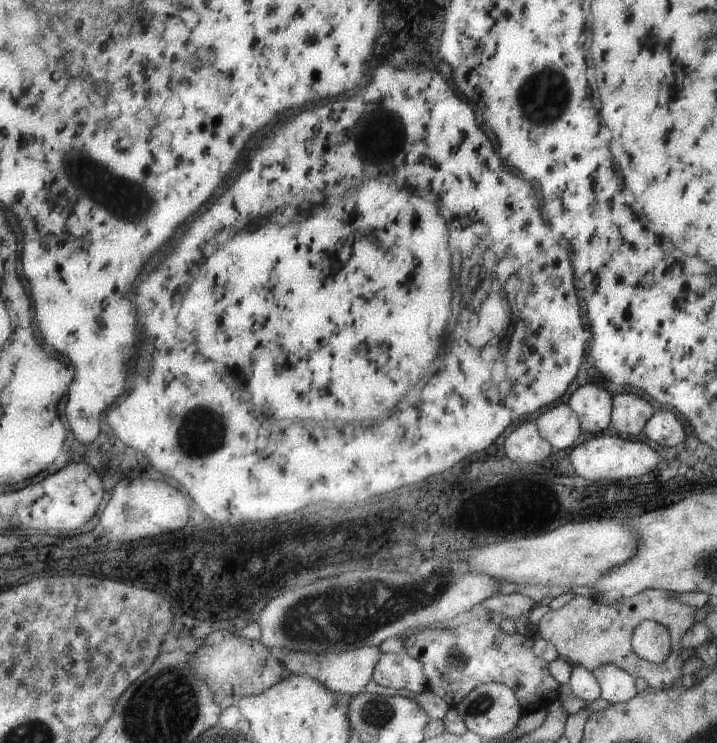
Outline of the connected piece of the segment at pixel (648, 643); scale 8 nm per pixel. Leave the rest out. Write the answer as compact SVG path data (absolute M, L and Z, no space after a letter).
M642 620L632 634L632 650L652 663L666 660L670 654L671 638L669 630L662 624L651 620Z

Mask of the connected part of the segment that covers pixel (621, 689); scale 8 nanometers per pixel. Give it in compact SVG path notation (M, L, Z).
M602 664L593 671L601 689L601 698L609 703L630 701L639 692L635 677L614 664Z

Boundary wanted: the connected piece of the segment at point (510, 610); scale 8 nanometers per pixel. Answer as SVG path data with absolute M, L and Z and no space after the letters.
M500 593L489 601L483 602L482 608L484 613L489 611L494 614L502 614L509 619L526 619L537 605L539 603L536 600L521 593L512 593L511 595Z

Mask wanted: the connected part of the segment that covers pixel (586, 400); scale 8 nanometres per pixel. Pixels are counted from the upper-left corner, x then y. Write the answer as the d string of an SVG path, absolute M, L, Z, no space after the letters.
M602 385L581 386L572 393L568 404L581 416L584 433L604 432L612 422L613 397L602 388Z

